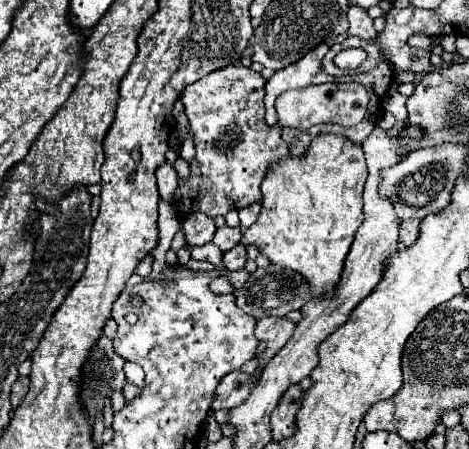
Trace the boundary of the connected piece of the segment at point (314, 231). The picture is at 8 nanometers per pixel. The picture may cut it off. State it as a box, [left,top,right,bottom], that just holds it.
[241,134,367,298]

